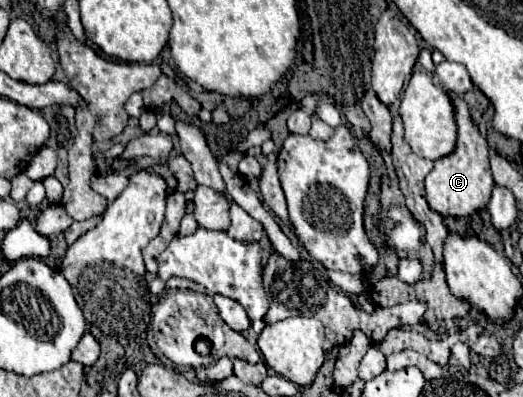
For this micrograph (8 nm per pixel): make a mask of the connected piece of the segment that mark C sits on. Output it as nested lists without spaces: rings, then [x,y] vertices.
[[[453,94],[451,98],[455,104],[455,120],[459,126],[457,148],[453,154],[435,160],[433,170],[425,178],[427,202],[441,216],[471,216],[473,212],[479,212],[487,206],[491,198],[491,190],[495,186],[489,170],[489,146],[487,140],[479,134],[477,126],[473,126],[467,102],[457,94]]]

